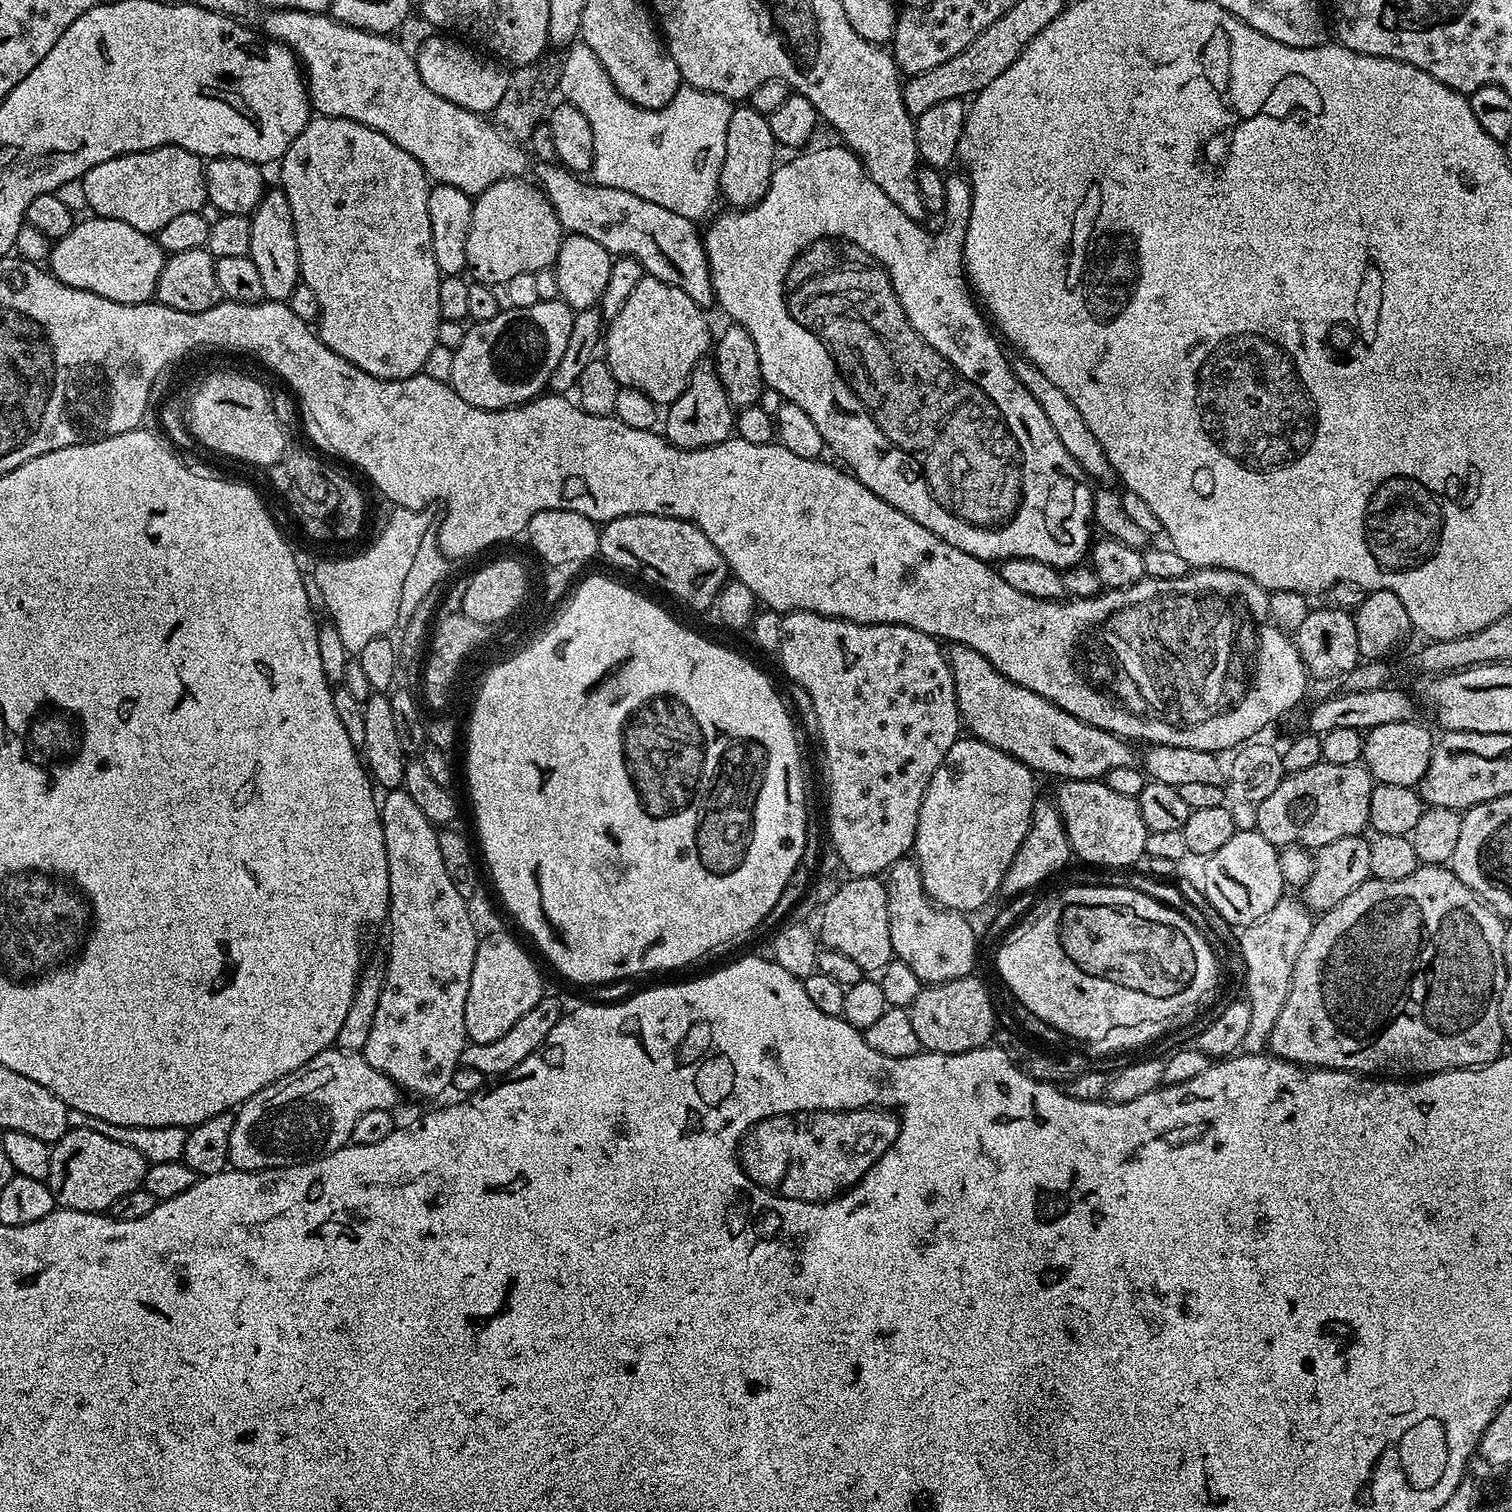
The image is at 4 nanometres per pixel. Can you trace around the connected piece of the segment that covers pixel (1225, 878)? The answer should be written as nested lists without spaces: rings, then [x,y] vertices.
[[[1238,830],[1230,842],[1226,842],[1226,846],[1220,847],[1203,861],[1204,896],[1233,926],[1245,926],[1262,919],[1286,892],[1286,883],[1279,870],[1279,858],[1276,845],[1271,844],[1260,832]]]

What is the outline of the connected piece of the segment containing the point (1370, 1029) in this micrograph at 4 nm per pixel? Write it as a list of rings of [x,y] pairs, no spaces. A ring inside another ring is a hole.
[[[1422,866],[1398,882],[1382,882],[1369,878],[1358,886],[1338,906],[1323,913],[1313,923],[1309,937],[1302,946],[1294,963],[1292,981],[1289,984],[1288,997],[1273,1029],[1270,1030],[1267,1051],[1279,1060],[1289,1060],[1309,1068],[1333,1068],[1339,1072],[1357,1074],[1375,1074],[1384,1078],[1419,1078],[1434,1072],[1449,1072],[1452,1068],[1478,1068],[1494,1062],[1505,1051],[1506,1041],[1500,1021],[1500,990],[1502,987],[1502,969],[1504,966],[1504,930],[1506,924],[1501,916],[1489,904],[1453,874],[1448,866]]]

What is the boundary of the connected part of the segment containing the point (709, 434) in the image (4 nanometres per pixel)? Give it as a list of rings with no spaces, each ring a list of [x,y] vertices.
[[[701,362],[696,369],[688,375],[686,390],[672,404],[667,405],[662,416],[662,435],[674,446],[679,448],[705,448],[720,444],[723,440],[729,439],[734,432],[734,409],[730,398],[726,398],[726,390],[722,388],[722,382],[718,378],[715,367],[711,363]]]

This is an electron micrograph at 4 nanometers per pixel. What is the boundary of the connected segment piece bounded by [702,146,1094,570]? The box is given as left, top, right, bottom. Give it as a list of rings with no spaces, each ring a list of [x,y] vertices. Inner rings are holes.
[[[839,147],[816,148],[813,152],[804,150],[793,155],[796,156],[793,160],[788,160],[785,164],[783,161],[773,171],[770,186],[757,204],[751,208],[727,210],[708,229],[703,229],[704,249],[708,255],[712,289],[716,295],[715,303],[718,308],[720,304],[726,315],[732,316],[728,318],[744,327],[750,338],[754,338],[765,385],[771,391],[773,388],[781,396],[781,401],[806,410],[806,414],[822,434],[825,449],[829,453],[833,452],[837,456],[835,459],[858,482],[862,482],[862,486],[878,494],[882,502],[894,506],[894,510],[902,510],[906,518],[914,518],[918,526],[926,526],[926,530],[930,530],[930,534],[938,534],[942,542],[950,542],[950,546],[979,560],[999,562],[1010,558],[1030,558],[1046,562],[1057,570],[1073,568],[1089,555],[1094,540],[1094,488],[1086,479],[1082,466],[1078,466],[1078,462],[1070,458],[1066,446],[1062,446],[1058,434],[1054,434],[1054,426],[1050,426],[1050,421],[1042,406],[1038,406],[1034,394],[1030,394],[1030,390],[1026,390],[1026,386],[1022,386],[1022,382],[1018,382],[1018,378],[1012,373],[1009,357],[1004,357],[1004,352],[1000,349],[1001,341],[992,337],[993,329],[989,321],[977,305],[977,309],[972,305],[974,296],[966,277],[963,246],[963,232],[968,229],[972,209],[972,184],[967,175],[960,174],[947,181],[942,218],[949,224],[935,236],[923,228],[923,223],[902,214],[902,210],[898,210],[898,206],[894,206],[894,202],[890,202],[890,198],[886,198],[886,194],[882,194],[878,186],[874,186],[864,163],[851,148]]]

